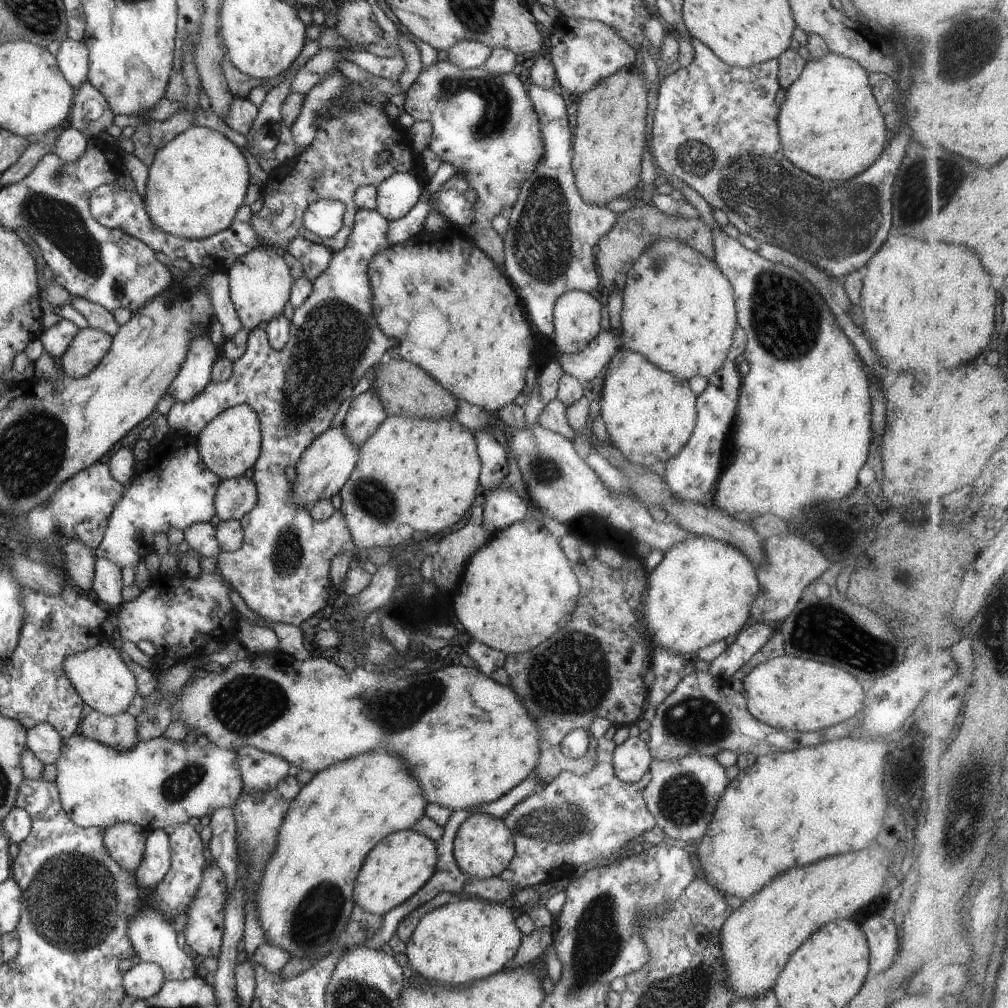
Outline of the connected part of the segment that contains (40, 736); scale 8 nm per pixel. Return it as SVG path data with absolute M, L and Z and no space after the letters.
M47 723L26 729L26 748L44 765L53 765L59 756L62 736Z

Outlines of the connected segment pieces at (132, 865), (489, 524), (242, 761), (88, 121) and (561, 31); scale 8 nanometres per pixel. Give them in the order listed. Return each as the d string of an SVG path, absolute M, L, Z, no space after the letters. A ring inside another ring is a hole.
M115 823L104 828L102 843L121 868L133 873L144 855L146 833L133 823Z
M495 487L485 493L482 503L482 525L495 532L512 522L521 520L527 512L525 503L512 488Z
M241 747L234 751L242 778L242 791L247 794L275 786L286 776L290 767L280 756L264 753L253 747Z
M89 81L80 84L75 91L66 119L70 126L83 134L86 139L95 138L112 123L114 114L104 96L91 86Z
M560 16L548 31L548 54L555 69L557 82L574 96L595 88L595 85L621 67L635 62L635 49L628 45L612 28L599 21Z

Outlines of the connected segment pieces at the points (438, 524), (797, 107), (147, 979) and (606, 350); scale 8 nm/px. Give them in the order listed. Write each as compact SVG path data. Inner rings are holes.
M388 416L376 428L367 440L360 444L357 451L357 460L355 466L347 477L345 484L339 489L341 498L340 511L346 520L352 541L357 549L371 548L372 546L405 546L428 542L433 534L437 534L447 526L453 526L455 522L459 522L463 518L463 514L472 506L475 497L475 486L478 484L478 476L480 475L480 460L476 453L476 442L474 434L456 422L454 418L449 419L414 419L409 417Z
M829 52L819 60L807 61L785 92L776 116L778 137L785 158L799 170L824 181L846 181L869 168L882 153L885 144L884 116L873 98L868 72L855 59Z
M139 961L122 973L124 994L136 999L153 996L163 984L164 976L161 967L155 963Z
M600 329L593 340L579 352L565 355L556 352L555 359L565 375L571 375L580 382L589 382L595 378L601 368L605 368L616 350L621 348L619 331Z

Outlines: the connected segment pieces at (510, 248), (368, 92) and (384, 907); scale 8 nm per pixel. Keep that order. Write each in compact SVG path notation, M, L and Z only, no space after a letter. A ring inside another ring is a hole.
M530 85L526 93L539 121L538 128L542 136L544 151L535 170L528 174L520 184L514 205L507 210L507 232L502 236L503 244L505 244L503 268L507 276L513 280L513 286L519 298L525 302L525 308L527 308L525 312L532 331L551 337L554 331L552 308L559 296L571 290L584 293L599 292L599 275L594 263L595 246L596 242L609 232L618 214L607 207L587 204L587 201L584 201L577 192L571 168L572 152L570 151L571 142L569 142L571 134L563 98L552 88L546 89L535 85Z
M349 82L346 92L337 99L332 99L328 106L333 106L320 113L316 121L316 133L311 144L308 144L297 156L280 163L276 172L272 175L273 180L265 184L265 188L260 189L260 198L263 205L257 212L251 213L250 223L255 234L260 238L261 247L271 247L275 252L283 254L286 244L294 237L310 240L329 247L333 252L343 248L347 237L352 229L356 206L354 205L354 190L361 185L379 186L382 180L395 173L408 173L417 169L413 165L411 158L411 147L405 140L401 127L383 111L383 104L387 103L388 97L385 94L377 93L376 90L361 87L355 82ZM349 101L357 102L356 107L349 105ZM379 149L387 150L389 158L379 166L373 166L373 158L379 152ZM319 199L329 201L339 201L344 204L345 210L342 214L341 228L333 235L327 238L321 238L311 234L303 226L302 214L309 204Z
M405 829L384 836L363 859L355 877L352 899L359 908L383 916L407 900L429 880L436 865L435 843L424 834Z

